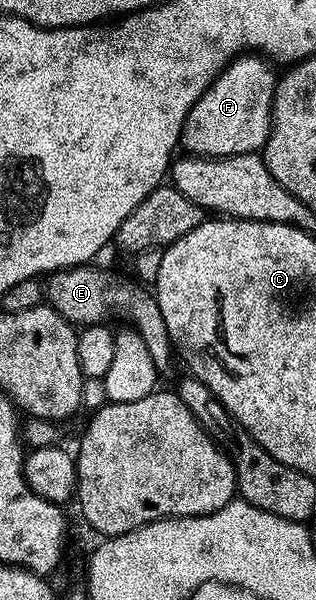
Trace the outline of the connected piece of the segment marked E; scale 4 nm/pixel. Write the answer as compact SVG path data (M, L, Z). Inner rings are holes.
M84 263L50 274L45 281L45 297L51 308L75 327L98 325L106 322L106 317L124 317L127 320L124 322L136 329L141 339L145 339L145 347L149 347L149 355L153 355L153 363L158 372L167 373L171 369L171 353L173 357L169 327L165 327L161 307L154 296L142 284L131 281L126 281L107 269L98 269L95 263Z

